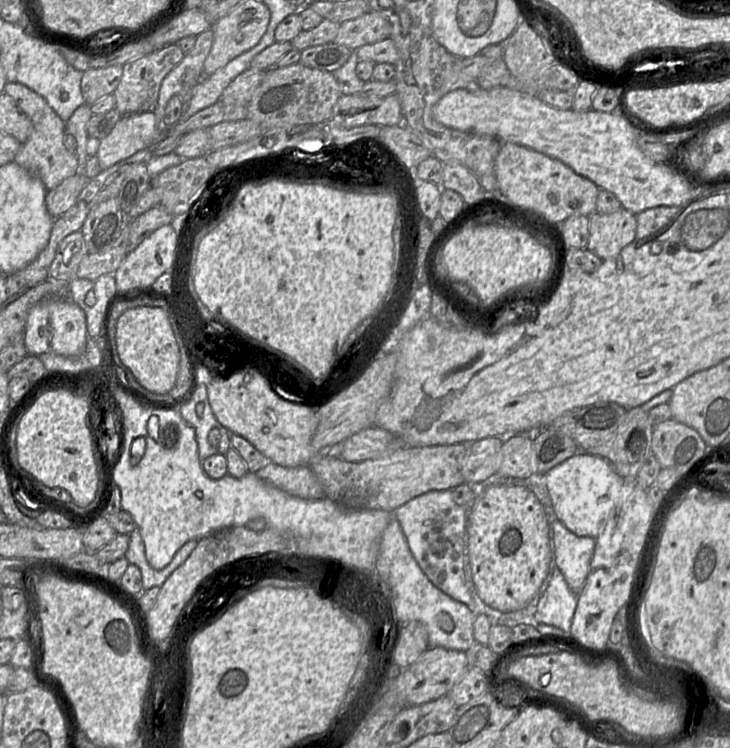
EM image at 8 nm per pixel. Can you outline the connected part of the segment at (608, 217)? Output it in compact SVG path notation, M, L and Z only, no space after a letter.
M623 207L611 214L589 216L589 239L586 249L602 260L617 256L636 236L636 215Z

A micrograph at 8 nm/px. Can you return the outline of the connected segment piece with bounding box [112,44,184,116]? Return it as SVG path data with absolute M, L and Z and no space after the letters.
M168 44L159 50L125 63L120 82L112 93L115 98L114 108L122 116L141 112L154 112L162 80L183 57L184 53L177 44Z

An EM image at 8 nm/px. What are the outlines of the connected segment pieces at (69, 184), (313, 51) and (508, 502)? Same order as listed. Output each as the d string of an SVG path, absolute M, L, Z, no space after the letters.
M75 174L47 191L45 204L48 213L55 219L62 216L76 202L80 192L89 182L85 175Z
M335 42L313 46L300 53L302 65L326 72L334 72L343 66L352 54L352 50Z
M497 485L487 489L477 490L475 487L475 499L467 508L466 543L469 552L472 581L478 597L492 609L501 612L514 612L525 608L533 600L538 591L544 593L553 576L553 571L558 568L549 546L548 521L540 501L535 494L521 485Z

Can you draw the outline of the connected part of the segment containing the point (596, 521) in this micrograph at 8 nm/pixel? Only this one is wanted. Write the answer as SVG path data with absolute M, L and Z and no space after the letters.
M578 451L544 475L557 518L575 535L596 539L623 485L620 475L606 459L585 451Z

